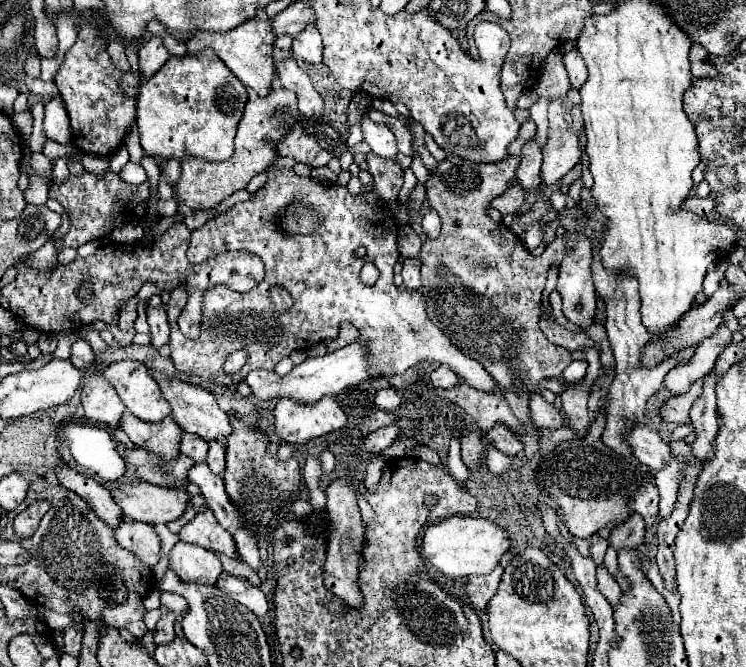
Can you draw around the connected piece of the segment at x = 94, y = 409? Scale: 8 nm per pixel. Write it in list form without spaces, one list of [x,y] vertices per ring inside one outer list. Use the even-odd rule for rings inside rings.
[[[100,371],[86,377],[82,387],[82,407],[84,407],[84,417],[90,423],[112,429],[120,427],[120,419],[126,411],[124,403],[118,399],[110,383],[102,379]]]

